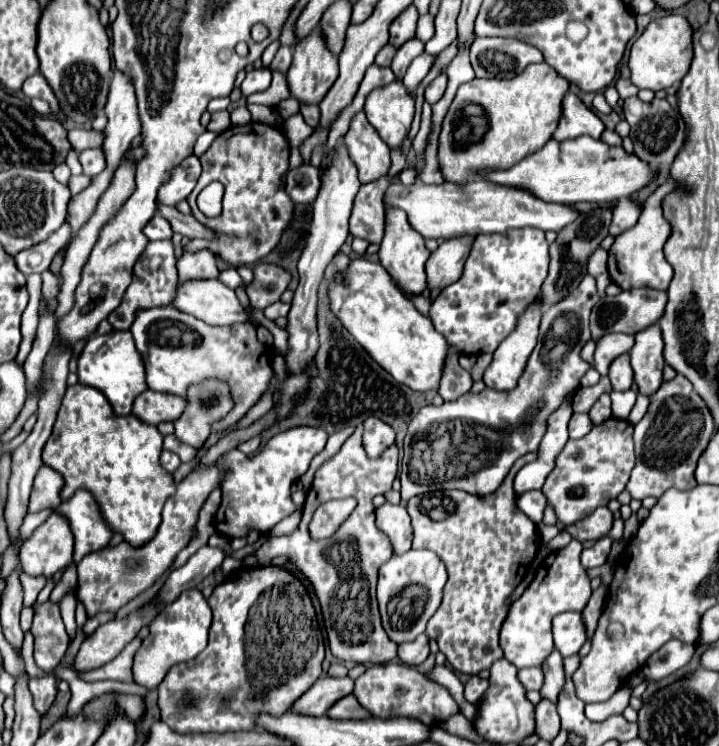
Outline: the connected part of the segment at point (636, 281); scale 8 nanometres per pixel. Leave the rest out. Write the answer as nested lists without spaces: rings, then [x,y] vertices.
[[[668,180],[664,186],[660,186],[644,202],[644,208],[642,208],[642,214],[640,214],[636,226],[614,238],[614,244],[608,250],[608,262],[606,264],[608,264],[610,280],[614,284],[618,284],[622,290],[632,290],[632,288],[642,288],[642,286],[650,286],[650,288],[658,288],[658,290],[668,288],[668,284],[674,276],[674,270],[662,252],[662,248],[670,236],[670,226],[662,216],[662,198],[668,192],[672,192],[674,188],[676,188],[676,184],[672,180]]]

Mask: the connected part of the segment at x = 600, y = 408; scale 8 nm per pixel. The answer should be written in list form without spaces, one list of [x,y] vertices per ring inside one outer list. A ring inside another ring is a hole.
[[[600,396],[594,402],[594,406],[590,408],[590,418],[592,418],[594,424],[600,424],[600,422],[608,420],[610,416],[612,416],[612,412],[610,412],[610,396]]]

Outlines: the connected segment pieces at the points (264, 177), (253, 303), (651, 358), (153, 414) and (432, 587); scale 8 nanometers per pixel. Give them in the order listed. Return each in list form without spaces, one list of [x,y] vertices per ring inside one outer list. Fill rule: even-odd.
[[[252,122],[252,126],[230,126],[226,132],[222,132],[212,142],[212,146],[200,156],[202,176],[192,194],[186,198],[196,220],[212,228],[218,234],[218,238],[212,242],[190,240],[190,244],[184,248],[210,248],[216,256],[222,256],[234,268],[242,264],[254,264],[260,258],[264,258],[270,250],[274,250],[280,242],[284,228],[288,226],[288,222],[292,222],[294,202],[280,186],[280,178],[288,170],[288,156],[290,144],[284,136],[284,126]],[[214,180],[224,184],[225,193],[220,216],[208,218],[198,210],[196,196],[204,186],[208,186]]]
[[[260,262],[254,266],[254,280],[246,286],[250,298],[250,308],[264,310],[266,306],[280,300],[282,292],[288,288],[292,274],[278,264]]]
[[[652,324],[638,332],[636,342],[630,350],[630,360],[634,368],[634,380],[642,394],[652,394],[662,382],[664,356],[662,356],[662,332],[658,324]]]
[[[144,390],[136,400],[132,414],[144,420],[146,424],[160,424],[160,422],[174,422],[184,412],[186,400],[176,394],[152,392]]]
[[[408,550],[406,554],[394,554],[378,576],[378,606],[382,626],[388,638],[396,644],[412,642],[426,630],[426,622],[436,612],[442,600],[442,588],[446,584],[446,568],[434,552]]]

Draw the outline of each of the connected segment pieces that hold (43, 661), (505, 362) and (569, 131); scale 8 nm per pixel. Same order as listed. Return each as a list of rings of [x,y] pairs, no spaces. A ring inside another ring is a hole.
[[[50,600],[46,604],[36,604],[34,622],[30,630],[34,634],[36,666],[44,672],[52,672],[60,664],[70,640],[64,628],[58,604]]]
[[[536,302],[528,306],[524,316],[520,316],[516,330],[498,346],[492,364],[484,372],[486,388],[498,392],[510,392],[516,388],[518,378],[526,368],[526,360],[536,346],[540,316],[540,304]]]
[[[566,92],[564,98],[562,98],[562,116],[560,116],[560,124],[554,132],[554,140],[572,140],[572,138],[578,138],[578,136],[592,136],[592,138],[600,138],[604,130],[604,124],[602,120],[582,104],[582,100],[572,94],[572,92]]]

